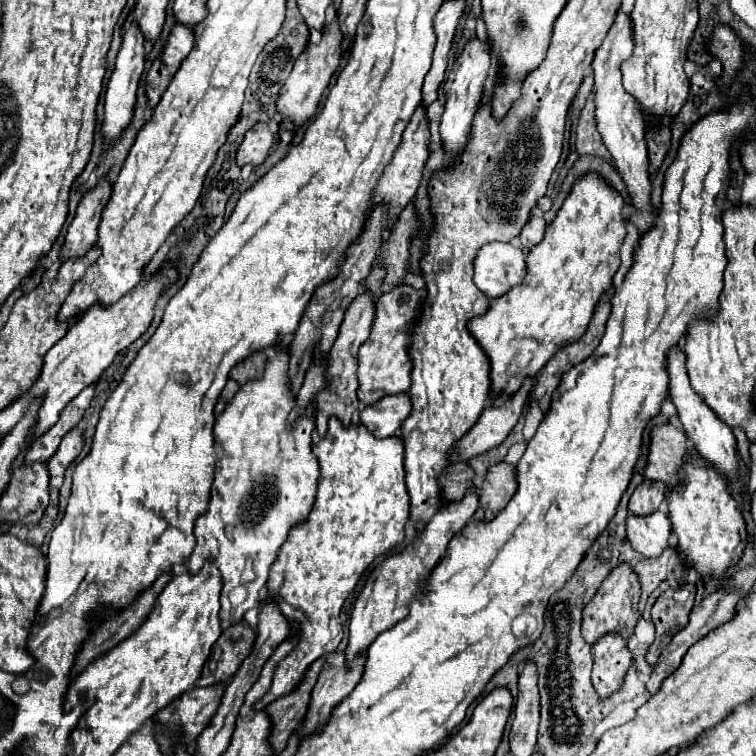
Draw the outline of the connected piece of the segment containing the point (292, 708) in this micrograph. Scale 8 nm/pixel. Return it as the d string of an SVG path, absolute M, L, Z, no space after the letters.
M325 657L317 659L307 669L299 687L295 687L291 693L287 693L287 695L283 695L283 697L279 697L267 705L267 713L271 715L271 721L273 721L271 745L275 747L275 755L279 755L283 751L283 747L287 747L291 733L303 721L303 715L307 713L307 707L309 707L311 691L317 683L319 673L323 671L323 667L325 667Z

